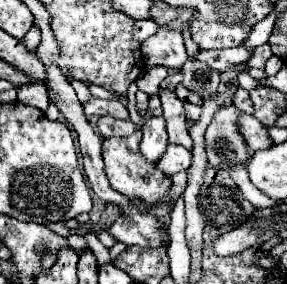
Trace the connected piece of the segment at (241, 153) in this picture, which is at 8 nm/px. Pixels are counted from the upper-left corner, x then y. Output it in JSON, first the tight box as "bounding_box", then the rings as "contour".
{"bounding_box":[205,106,249,170],"contour":[[[235,106],[223,108],[213,116],[205,132],[207,160],[215,168],[231,170],[237,164],[245,164],[249,158],[247,144],[237,132],[237,116],[239,110]]]}

